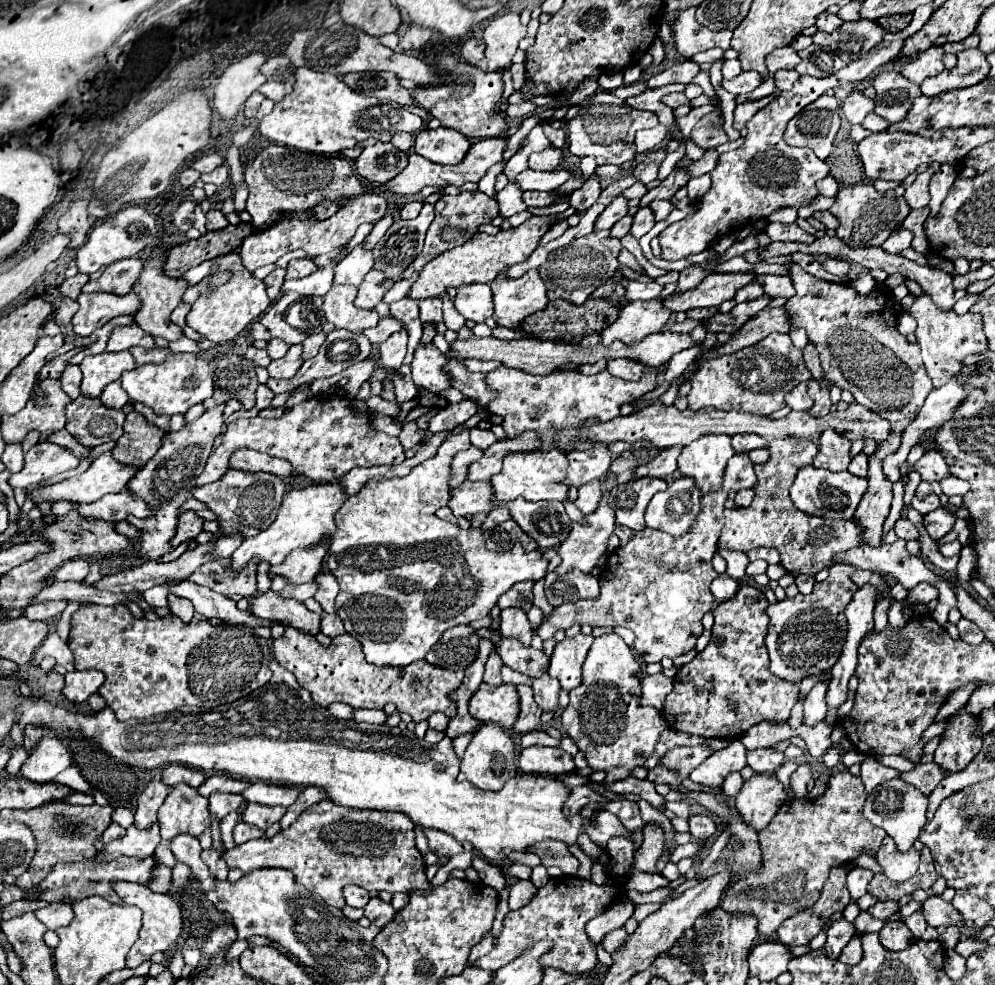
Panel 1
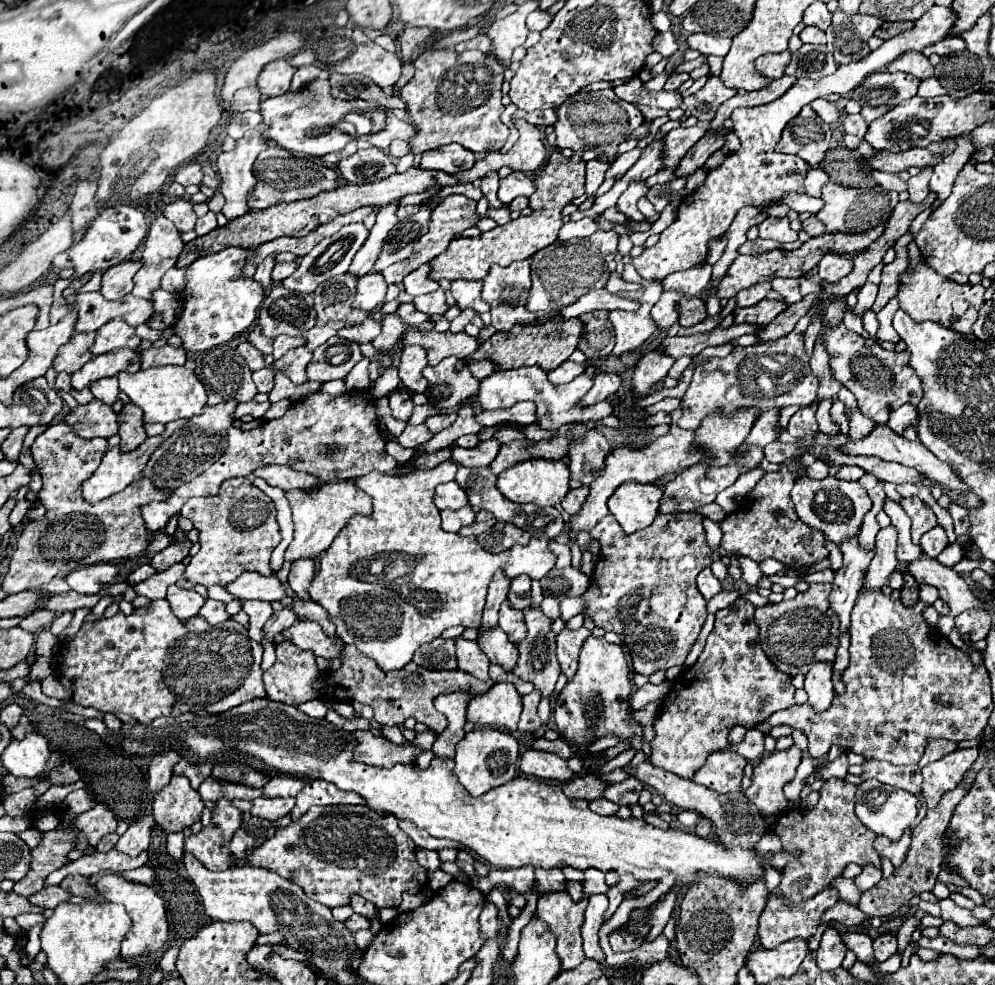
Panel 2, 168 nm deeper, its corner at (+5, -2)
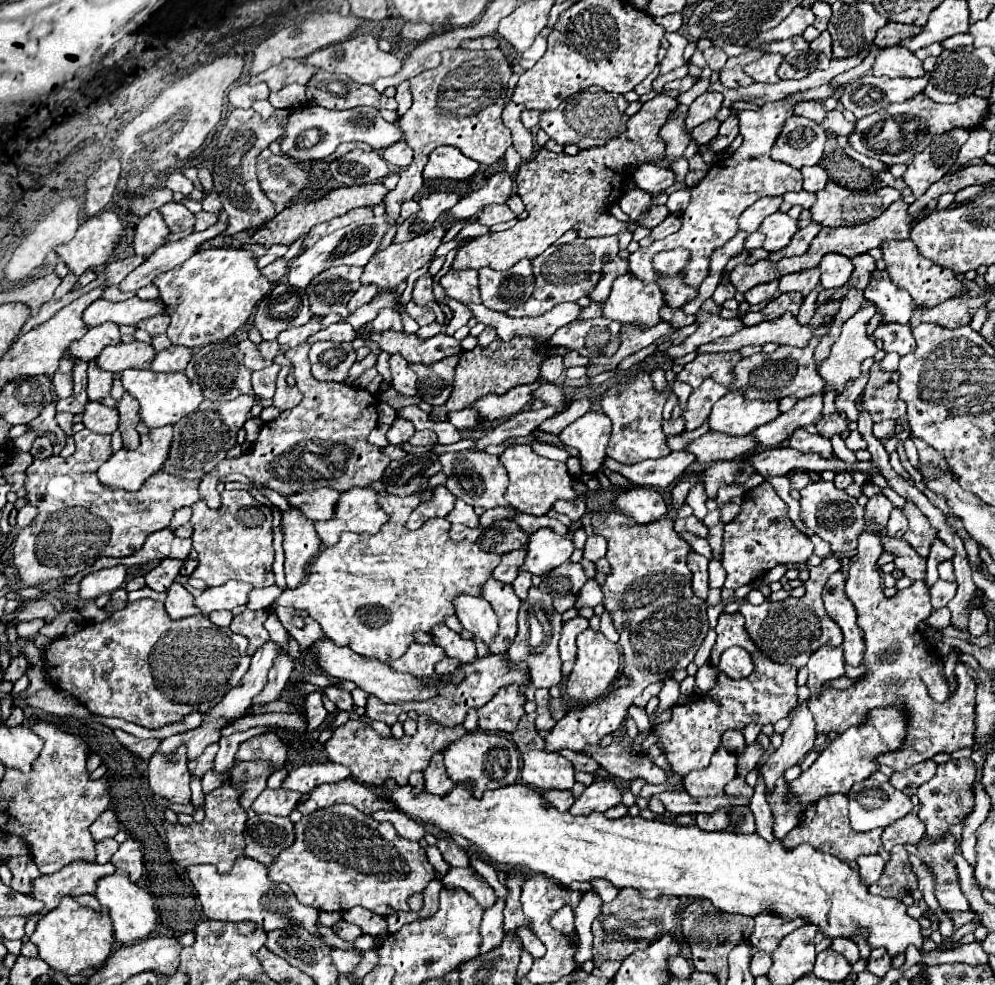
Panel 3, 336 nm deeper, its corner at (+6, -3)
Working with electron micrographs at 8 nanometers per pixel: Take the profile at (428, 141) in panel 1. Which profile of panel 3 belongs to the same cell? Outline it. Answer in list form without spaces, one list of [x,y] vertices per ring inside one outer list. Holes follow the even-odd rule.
[[[439,146],[429,154],[429,160],[423,170],[423,178],[451,178],[467,180],[475,174],[479,164],[453,146]]]

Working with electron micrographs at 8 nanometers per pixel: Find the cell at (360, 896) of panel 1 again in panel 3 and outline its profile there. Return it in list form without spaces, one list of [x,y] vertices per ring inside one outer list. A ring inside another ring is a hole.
[[[361,906],[345,910],[343,920],[351,922],[351,924],[357,924],[365,934],[371,934],[371,936],[387,934],[387,920],[379,914],[373,914],[367,908],[361,908]]]

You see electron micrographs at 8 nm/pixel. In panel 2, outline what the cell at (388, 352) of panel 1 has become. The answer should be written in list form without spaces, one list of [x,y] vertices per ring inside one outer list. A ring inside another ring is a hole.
[[[386,315],[382,319],[382,331],[378,337],[372,339],[372,345],[376,349],[386,349],[386,351],[392,351],[396,347],[396,343],[400,341],[400,337],[404,335],[404,323],[400,321],[398,315]]]

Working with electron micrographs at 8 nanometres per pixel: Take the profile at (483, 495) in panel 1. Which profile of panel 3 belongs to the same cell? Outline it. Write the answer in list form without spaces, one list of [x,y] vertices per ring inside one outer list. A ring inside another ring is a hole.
[[[435,486],[431,490],[431,498],[421,502],[413,512],[411,512],[411,518],[407,522],[407,528],[415,530],[419,528],[427,518],[433,518],[433,516],[447,516],[451,512],[451,508],[455,506],[455,496],[451,496],[451,492],[445,488],[445,486]]]

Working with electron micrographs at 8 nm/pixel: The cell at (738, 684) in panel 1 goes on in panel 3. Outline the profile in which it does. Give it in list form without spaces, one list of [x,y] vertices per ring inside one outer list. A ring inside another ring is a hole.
[[[739,612],[735,614],[721,614],[717,622],[717,642],[711,650],[709,664],[717,666],[719,656],[729,646],[743,646],[747,652],[751,652],[755,670],[741,680],[731,680],[727,674],[719,672],[717,682],[707,694],[699,694],[695,702],[681,704],[671,708],[671,718],[659,726],[655,726],[653,734],[663,744],[663,752],[667,762],[671,764],[671,770],[679,774],[681,778],[687,776],[693,770],[705,770],[709,766],[709,760],[715,752],[715,748],[721,746],[721,736],[727,730],[743,730],[747,724],[775,724],[777,720],[785,718],[787,712],[797,704],[797,670],[795,668],[783,668],[783,664],[775,664],[759,648],[753,644],[745,620]]]

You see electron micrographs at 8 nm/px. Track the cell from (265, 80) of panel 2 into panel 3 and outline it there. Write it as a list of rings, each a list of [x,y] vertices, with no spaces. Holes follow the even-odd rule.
[[[283,60],[281,64],[271,66],[269,70],[253,76],[251,82],[253,82],[253,84],[265,82],[271,92],[277,92],[277,90],[281,90],[283,86],[293,84],[293,82],[307,84],[307,80],[313,76],[313,72],[315,72],[315,70],[313,70],[311,66],[307,66],[307,64],[303,64],[301,60]]]

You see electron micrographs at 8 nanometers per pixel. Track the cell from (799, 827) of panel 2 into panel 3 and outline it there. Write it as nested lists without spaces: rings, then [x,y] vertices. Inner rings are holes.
[[[827,794],[823,796],[819,802],[817,802],[817,812],[815,812],[815,818],[811,820],[811,824],[803,826],[795,826],[783,840],[781,844],[787,846],[787,848],[795,848],[803,842],[807,842],[817,848],[817,850],[823,850],[825,853],[829,853],[843,862],[849,862],[849,860],[857,860],[859,856],[865,856],[865,854],[877,854],[879,846],[881,846],[881,830],[871,830],[871,832],[857,832],[851,828],[849,824],[849,810],[847,810],[847,796],[845,794]]]

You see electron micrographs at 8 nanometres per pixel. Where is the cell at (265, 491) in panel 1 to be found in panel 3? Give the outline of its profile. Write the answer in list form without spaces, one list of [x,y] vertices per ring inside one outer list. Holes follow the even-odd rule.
[[[223,490],[221,492],[221,506],[217,510],[209,508],[205,502],[197,502],[191,506],[193,516],[193,550],[199,554],[199,566],[193,570],[191,578],[201,578],[207,586],[219,586],[227,580],[243,580],[253,584],[255,588],[265,588],[275,584],[273,574],[273,510],[261,502],[257,502],[247,490]]]

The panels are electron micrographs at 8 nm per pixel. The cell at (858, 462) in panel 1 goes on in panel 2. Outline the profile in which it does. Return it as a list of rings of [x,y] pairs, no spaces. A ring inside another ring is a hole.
[[[840,467],[840,471],[838,471],[836,477],[846,479],[846,481],[858,481],[862,475],[864,475],[864,471],[858,469],[858,467]]]

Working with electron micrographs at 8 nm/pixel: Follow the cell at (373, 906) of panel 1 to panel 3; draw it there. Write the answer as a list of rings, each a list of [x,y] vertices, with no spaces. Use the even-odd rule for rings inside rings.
[[[339,920],[339,922],[333,926],[333,932],[335,932],[339,938],[347,940],[347,942],[353,942],[357,936],[361,936],[361,928],[355,926],[355,924],[349,924],[349,922],[345,922],[345,920]]]

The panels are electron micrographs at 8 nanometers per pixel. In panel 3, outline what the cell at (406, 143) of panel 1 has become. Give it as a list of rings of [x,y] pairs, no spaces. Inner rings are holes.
[[[401,140],[401,142],[393,144],[393,146],[389,146],[389,148],[383,152],[383,158],[385,158],[389,164],[397,166],[397,168],[405,168],[405,166],[409,166],[411,160],[413,160],[413,150]]]

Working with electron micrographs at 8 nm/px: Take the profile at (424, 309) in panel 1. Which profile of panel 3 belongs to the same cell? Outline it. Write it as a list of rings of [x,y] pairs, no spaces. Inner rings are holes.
[[[425,274],[425,276],[421,276],[421,278],[415,282],[413,302],[415,302],[417,306],[429,306],[429,308],[437,314],[437,322],[443,324],[445,314],[443,314],[443,310],[439,308],[437,300],[435,300],[435,296],[433,296],[433,280],[431,280],[431,274]]]

